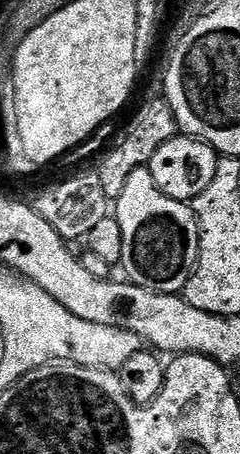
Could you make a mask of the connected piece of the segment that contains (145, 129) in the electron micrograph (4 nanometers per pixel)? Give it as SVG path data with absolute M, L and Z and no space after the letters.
M166 97L151 98L143 102L135 110L135 115L123 126L115 147L103 158L103 163L97 166L100 176L101 188L104 189L107 199L114 200L121 196L125 188L125 180L133 176L133 172L150 167L153 160L153 152L161 148L169 140L173 140L179 133L180 128L173 116L173 108L167 102Z

